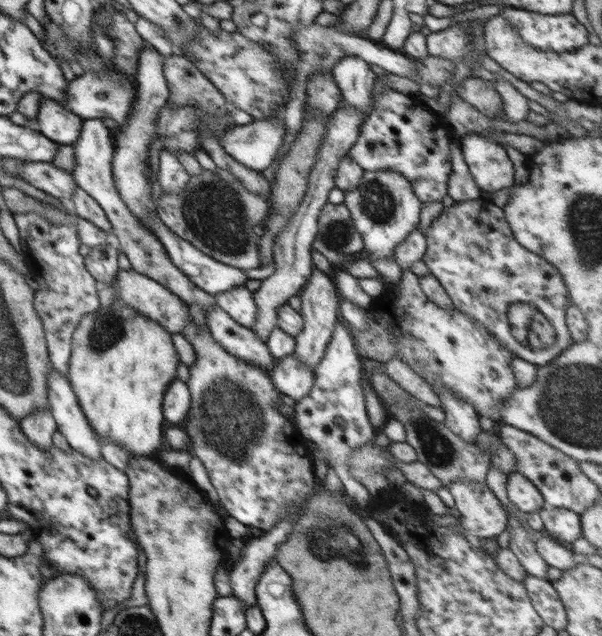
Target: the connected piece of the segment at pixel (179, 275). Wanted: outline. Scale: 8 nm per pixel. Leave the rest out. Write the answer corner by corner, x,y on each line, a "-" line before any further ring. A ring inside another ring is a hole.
102,118
84,119
81,134
73,143
75,155
75,171
73,179
75,183
85,190
103,208
121,246
120,251
124,252
132,264
132,268
137,272
156,280
164,287
167,287
172,293
181,299
187,306
197,306
203,314
207,314
213,306
217,306
214,295
201,290
195,286
191,279
188,279
169,258
163,244
159,242
156,236
141,225
137,217
133,217
127,205
123,203
117,186
113,181
112,155
114,154
113,131
107,128

